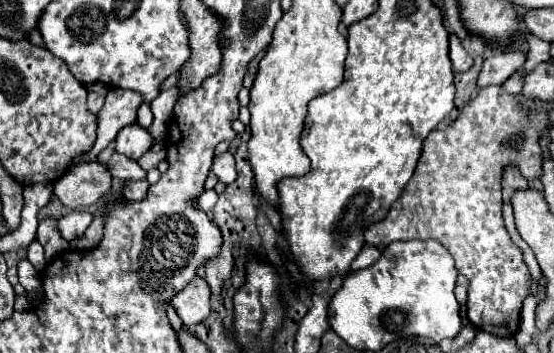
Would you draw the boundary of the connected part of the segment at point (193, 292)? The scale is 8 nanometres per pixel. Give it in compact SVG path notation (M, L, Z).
M195 276L187 288L183 288L173 300L171 306L183 320L185 328L191 328L209 316L209 286L205 280Z

